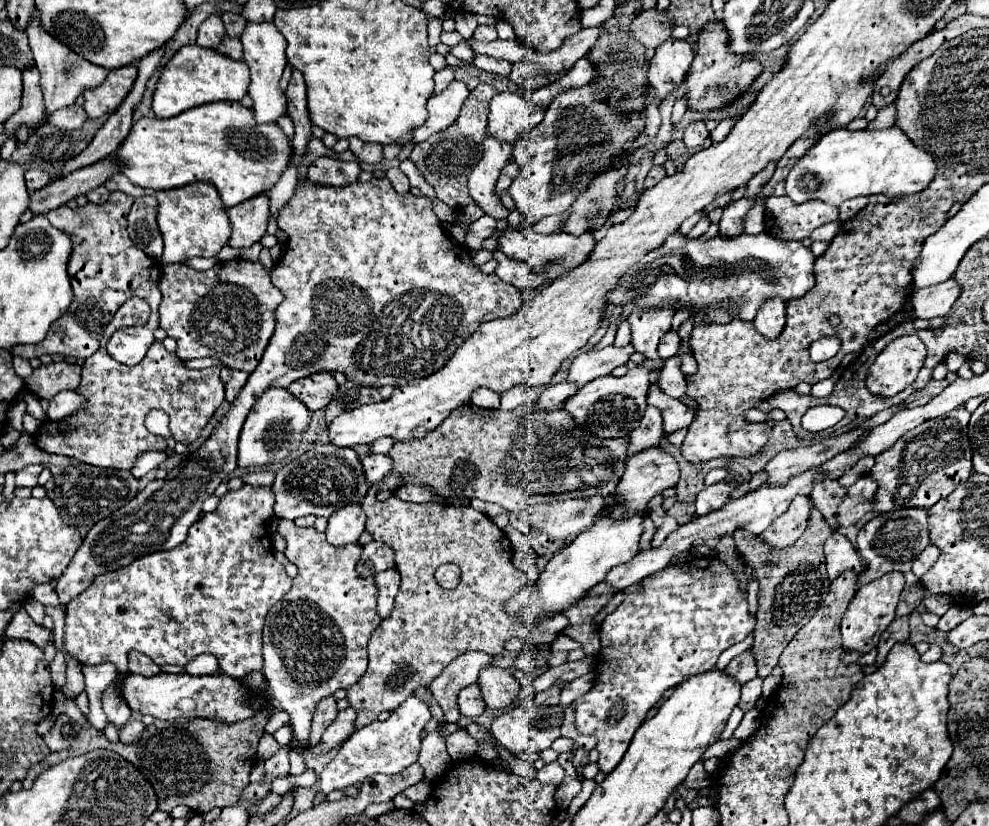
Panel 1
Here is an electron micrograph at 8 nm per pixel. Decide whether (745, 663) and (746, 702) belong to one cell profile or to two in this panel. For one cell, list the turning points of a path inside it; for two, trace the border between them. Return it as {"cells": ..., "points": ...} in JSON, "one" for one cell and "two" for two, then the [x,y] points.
{"cells":"two","points":[[742,686],[745,683],[751,682],[751,679],[754,679],[758,676]]}

